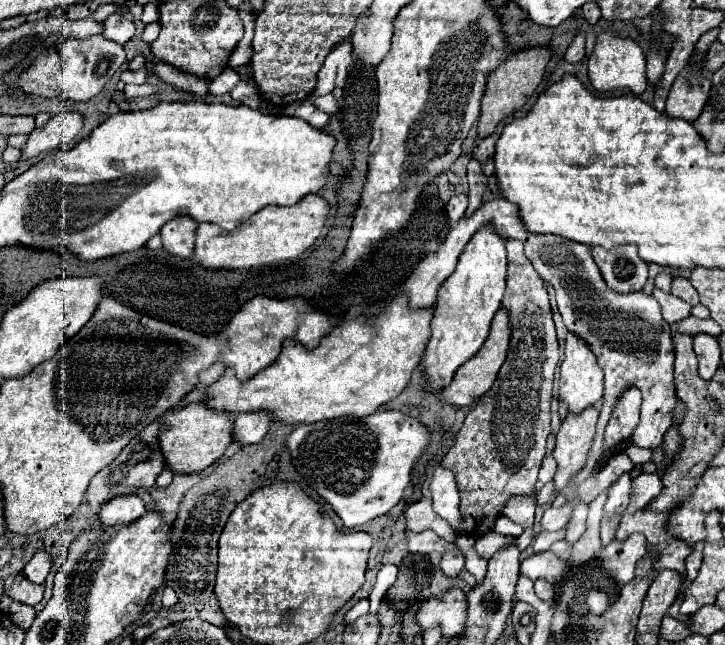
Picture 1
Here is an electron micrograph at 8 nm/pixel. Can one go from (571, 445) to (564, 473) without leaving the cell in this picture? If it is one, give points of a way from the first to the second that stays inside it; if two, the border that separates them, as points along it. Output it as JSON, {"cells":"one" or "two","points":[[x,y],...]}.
{"cells":"one","points":[[575,459],[565,472]]}

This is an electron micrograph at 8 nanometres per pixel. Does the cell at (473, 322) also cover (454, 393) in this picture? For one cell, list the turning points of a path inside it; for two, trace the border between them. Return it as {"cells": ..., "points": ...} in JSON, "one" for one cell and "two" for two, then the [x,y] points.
{"cells":"two","points":[[437,391],[442,389],[442,387],[448,386],[452,382],[457,368],[479,352],[485,340],[489,337],[491,322],[495,314],[502,307]]}

